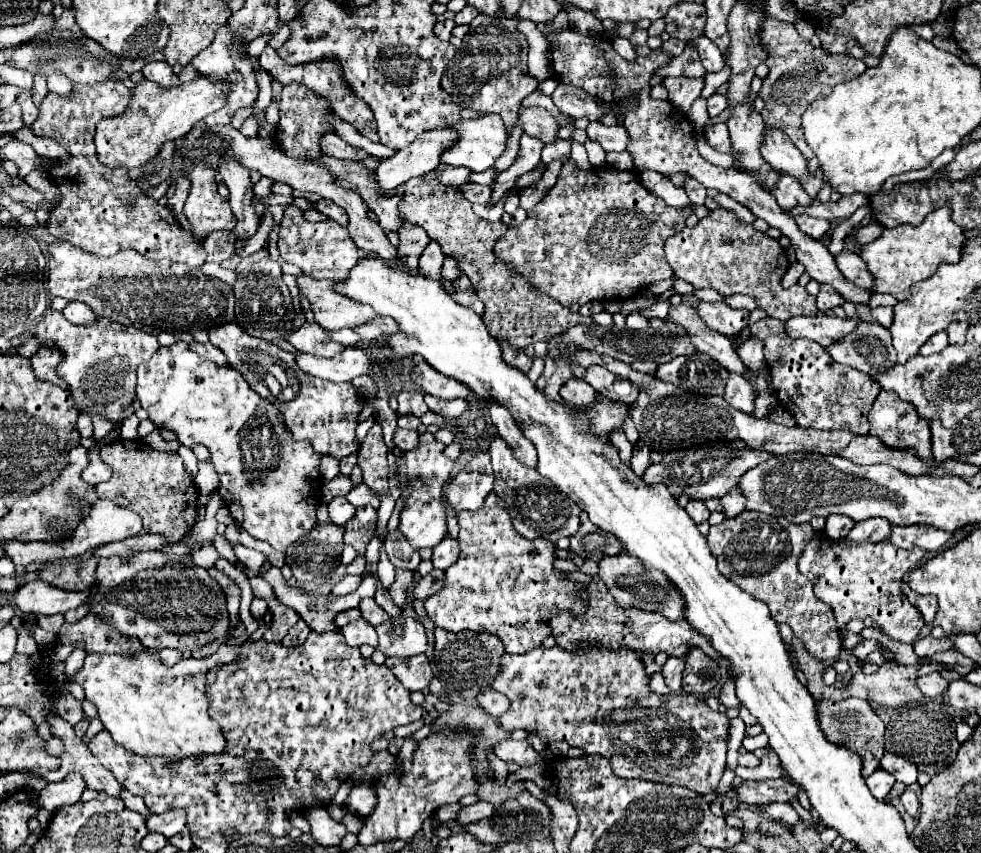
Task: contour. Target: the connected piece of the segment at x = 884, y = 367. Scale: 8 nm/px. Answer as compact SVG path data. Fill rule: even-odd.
M861 321L857 331L833 343L827 353L841 365L849 365L869 375L885 373L897 363L897 351L891 343L889 329L879 323Z

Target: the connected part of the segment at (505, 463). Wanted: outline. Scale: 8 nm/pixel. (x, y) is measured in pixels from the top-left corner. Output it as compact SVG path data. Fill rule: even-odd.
M499 435L491 437L489 455L491 455L493 471L495 471L493 491L501 499L505 499L517 533L521 533L527 539L541 537L541 539L549 539L549 541L557 541L561 537L571 537L577 533L579 513L581 513L577 503L573 503L569 497L561 495L561 491L557 491L557 487L549 479L539 475L535 469L529 469L523 463L519 463L513 457L511 447Z

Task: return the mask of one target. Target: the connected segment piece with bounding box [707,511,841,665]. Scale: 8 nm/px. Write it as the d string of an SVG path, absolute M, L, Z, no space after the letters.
M745 511L735 519L725 519L723 523L713 525L709 529L707 541L719 563L721 575L755 599L763 601L771 611L771 617L777 623L787 623L813 657L833 665L841 651L841 635L833 617L833 609L815 597L809 579L797 569L797 561L813 535L815 531L809 523L797 525L789 523L785 517Z

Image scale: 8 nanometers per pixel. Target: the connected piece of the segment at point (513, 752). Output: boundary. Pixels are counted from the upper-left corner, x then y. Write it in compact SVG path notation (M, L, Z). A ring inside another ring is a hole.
M507 739L495 747L495 755L503 761L513 761L519 767L531 767L541 761L539 753L529 745L529 741Z

